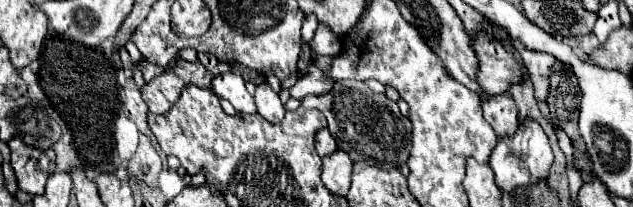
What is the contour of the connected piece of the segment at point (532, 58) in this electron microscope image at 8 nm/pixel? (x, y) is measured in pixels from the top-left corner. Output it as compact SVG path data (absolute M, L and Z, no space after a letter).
M514 40L514 46L518 48L518 52L522 54L526 68L530 72L532 84L534 84L534 94L540 102L546 102L548 98L548 80L546 80L546 72L550 72L550 66L556 64L556 58L552 54L546 52L534 52L534 50L526 50L520 42Z

